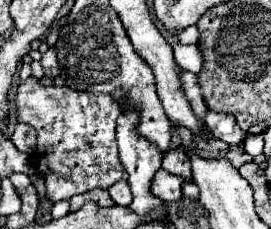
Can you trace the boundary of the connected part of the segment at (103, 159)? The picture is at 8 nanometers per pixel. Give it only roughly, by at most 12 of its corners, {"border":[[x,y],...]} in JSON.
{"border":[[18,87],[46,195],[126,179],[112,95]]}

